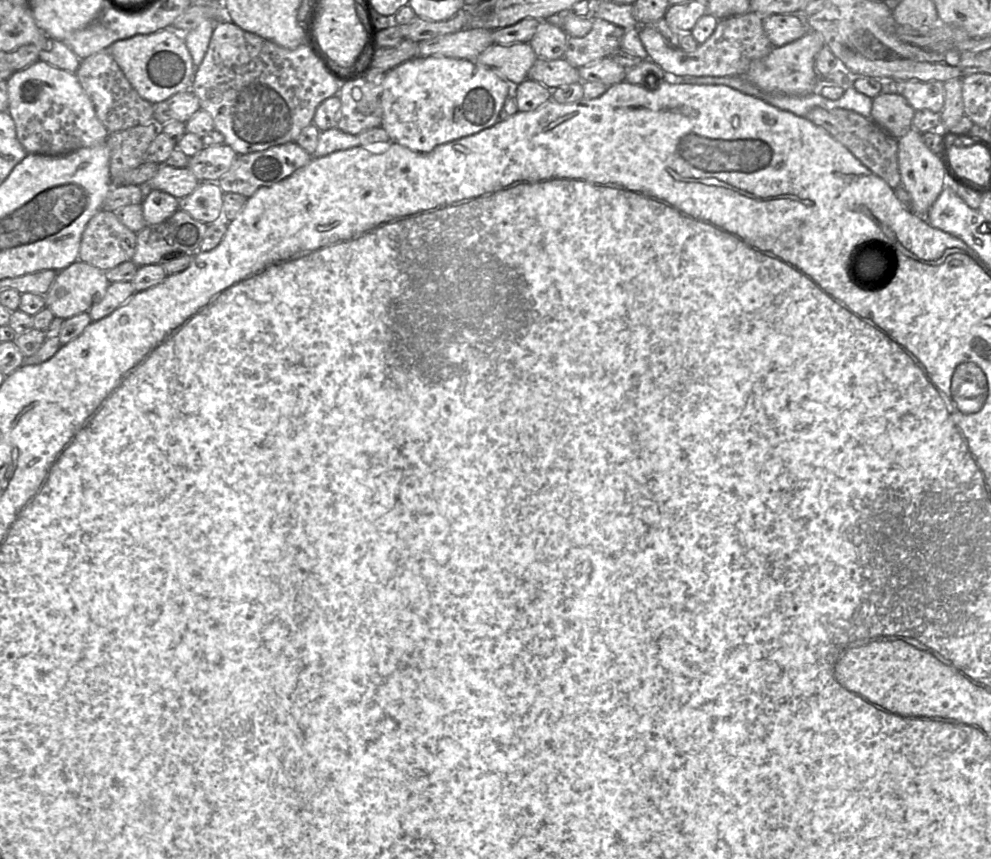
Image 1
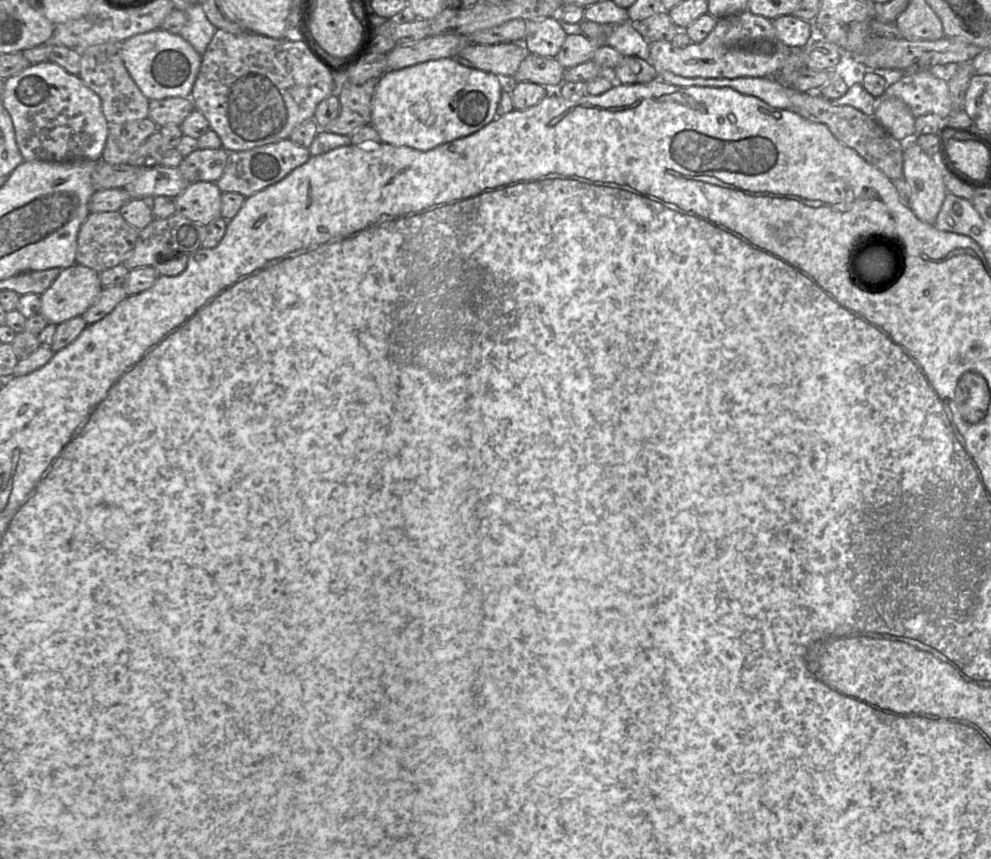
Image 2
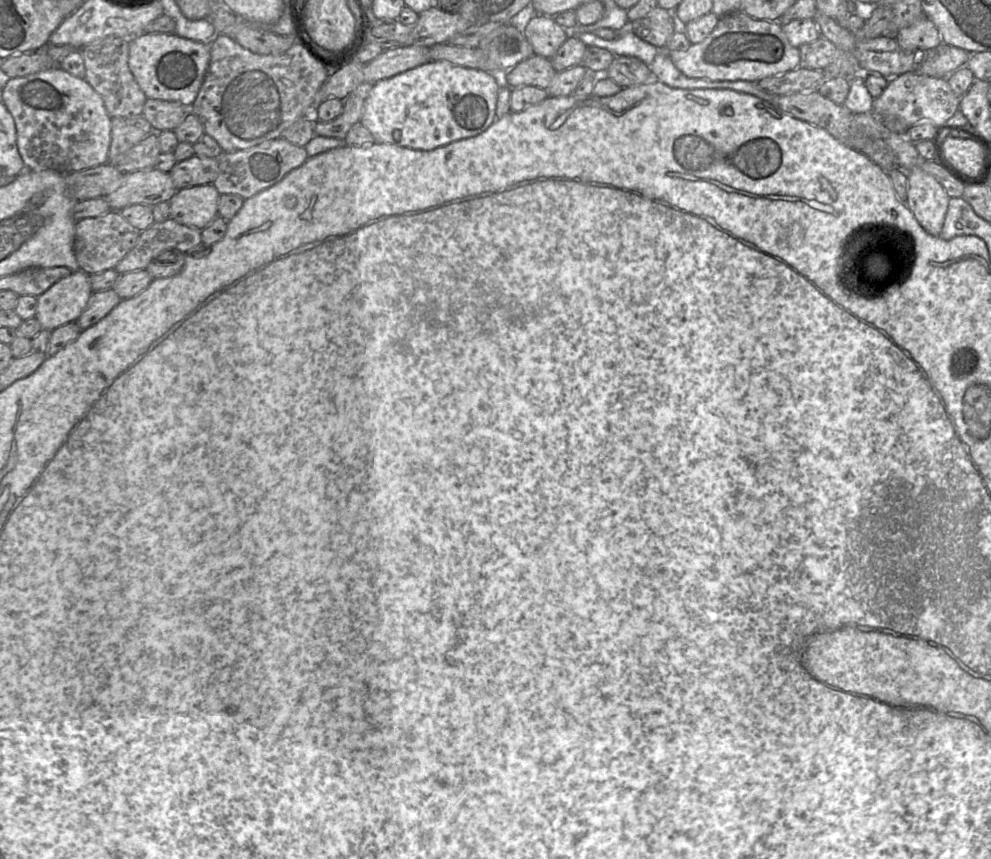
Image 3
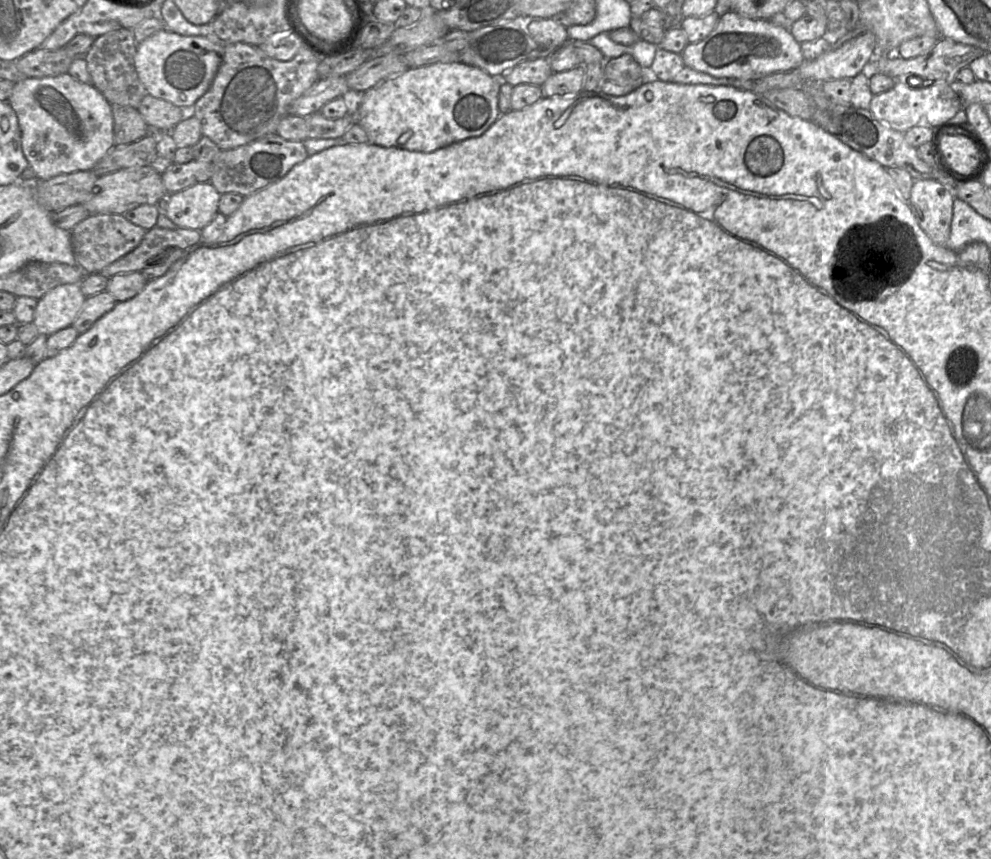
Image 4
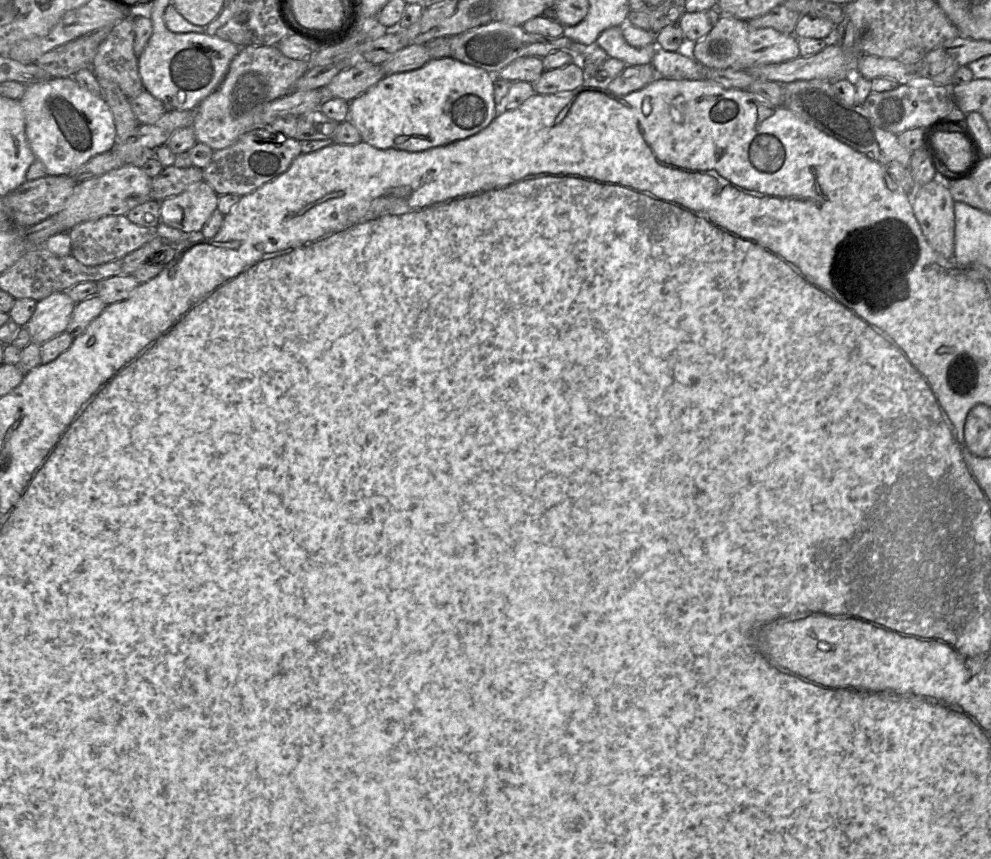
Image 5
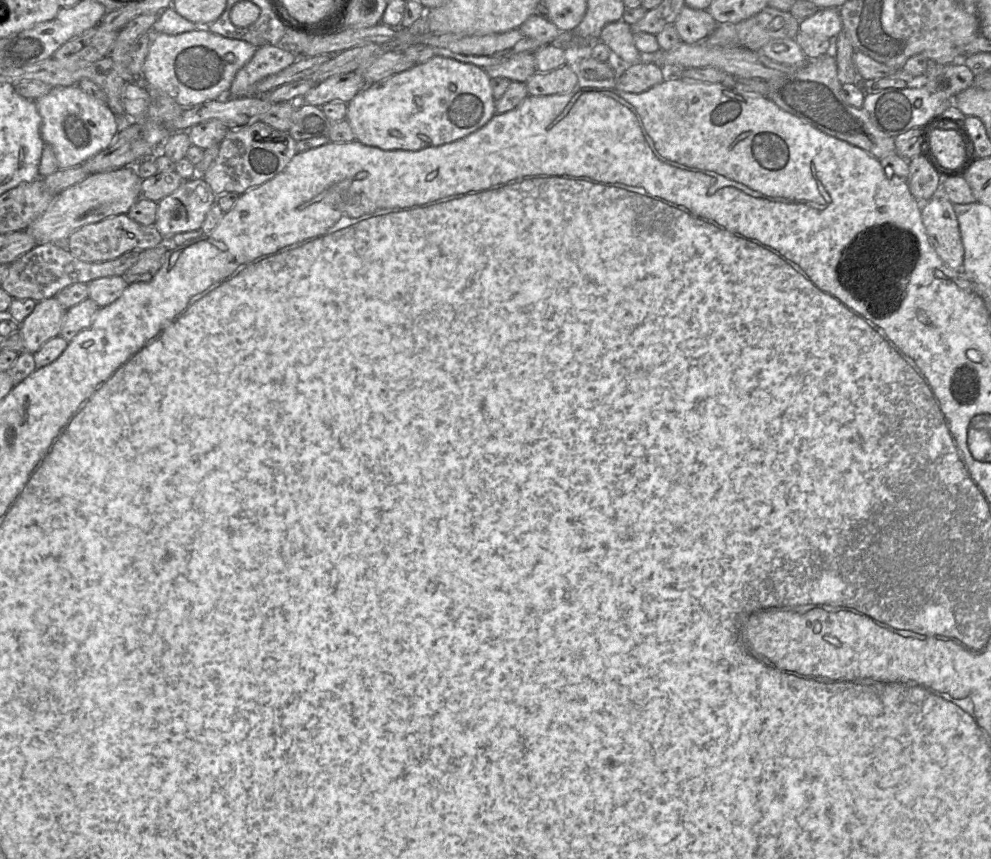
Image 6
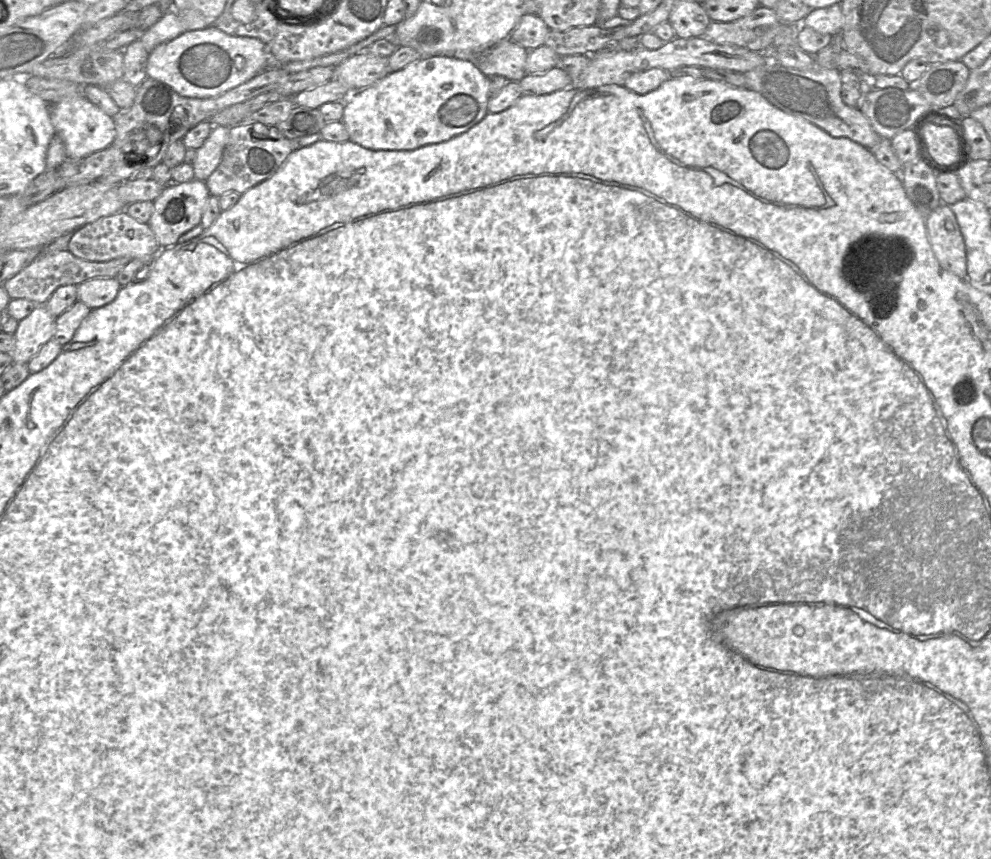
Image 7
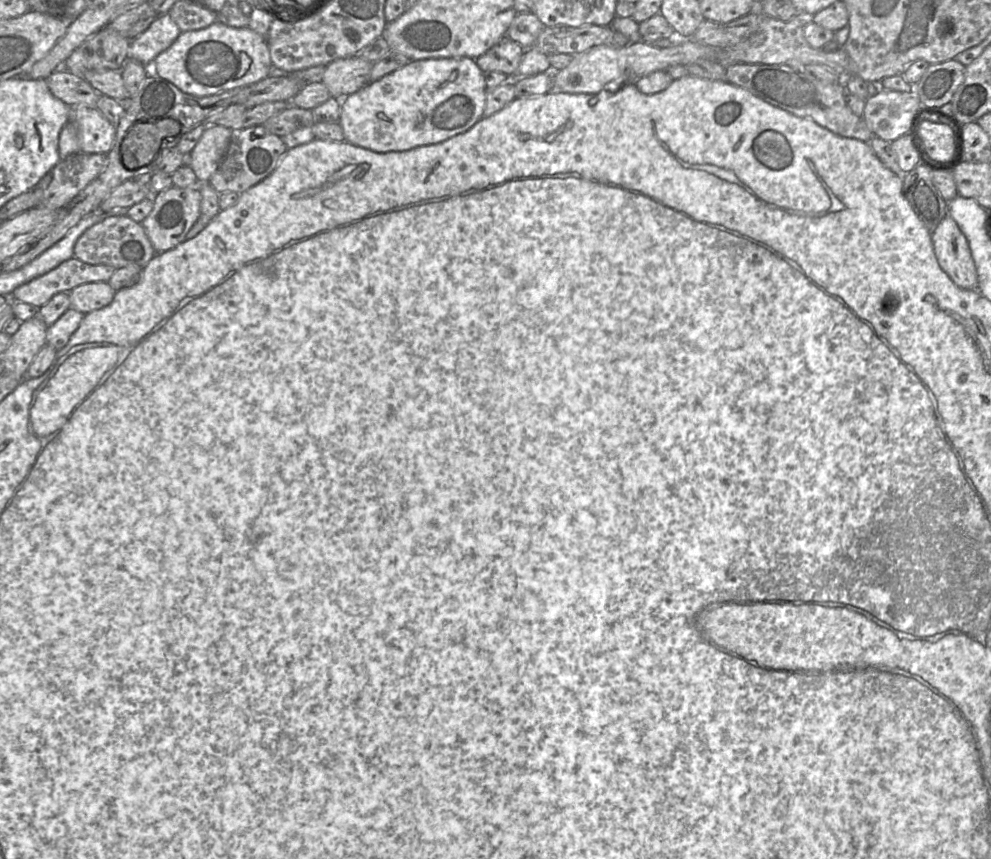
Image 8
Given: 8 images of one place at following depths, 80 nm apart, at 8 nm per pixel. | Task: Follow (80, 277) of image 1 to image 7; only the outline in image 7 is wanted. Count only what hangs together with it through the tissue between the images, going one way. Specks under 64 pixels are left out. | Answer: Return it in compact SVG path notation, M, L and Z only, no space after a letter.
M36 305L35 309L27 317L19 321L14 333L15 345L10 352L14 363L28 363L44 344L53 339L56 318L45 305Z

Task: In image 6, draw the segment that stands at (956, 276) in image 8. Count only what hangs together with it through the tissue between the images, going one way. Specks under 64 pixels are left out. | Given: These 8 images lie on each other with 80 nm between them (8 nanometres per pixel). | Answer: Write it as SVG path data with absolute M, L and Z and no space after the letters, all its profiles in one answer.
M940 182L940 195L934 195L929 201L922 203L921 216L926 233L935 249L938 256L944 261L944 263L950 268L961 268L963 264L964 248L961 240L959 224L956 214L953 209L953 204L945 196L942 195L942 188Z

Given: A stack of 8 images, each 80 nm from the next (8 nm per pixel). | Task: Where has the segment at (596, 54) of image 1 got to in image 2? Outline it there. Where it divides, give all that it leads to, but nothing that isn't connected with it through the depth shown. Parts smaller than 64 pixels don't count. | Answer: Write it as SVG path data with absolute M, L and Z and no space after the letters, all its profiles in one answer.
M602 25L598 37L588 38L583 34L567 35L556 60L565 68L570 69L587 61L592 61L595 52L604 46L612 32L613 25Z

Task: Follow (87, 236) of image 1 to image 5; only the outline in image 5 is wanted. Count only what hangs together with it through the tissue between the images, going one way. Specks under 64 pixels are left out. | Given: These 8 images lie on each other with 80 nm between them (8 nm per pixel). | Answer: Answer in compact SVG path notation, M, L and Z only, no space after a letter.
M109 215L82 222L69 230L71 255L86 266L112 262L142 247L156 235L156 228L131 222L126 215Z

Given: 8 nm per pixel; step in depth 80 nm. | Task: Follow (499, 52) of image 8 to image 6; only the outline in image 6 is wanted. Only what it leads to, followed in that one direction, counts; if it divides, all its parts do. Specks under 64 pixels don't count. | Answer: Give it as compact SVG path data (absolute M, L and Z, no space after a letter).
M531 52L518 53L499 65L483 69L490 79L506 78L510 81L526 83L536 73L534 54Z

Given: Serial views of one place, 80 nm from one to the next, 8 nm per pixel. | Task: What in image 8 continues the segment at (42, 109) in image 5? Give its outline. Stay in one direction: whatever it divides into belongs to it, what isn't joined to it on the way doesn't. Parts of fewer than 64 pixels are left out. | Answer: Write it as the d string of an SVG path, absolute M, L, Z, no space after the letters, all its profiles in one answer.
M70 106L71 122L78 127L82 153L108 154L116 137L111 124L96 107Z

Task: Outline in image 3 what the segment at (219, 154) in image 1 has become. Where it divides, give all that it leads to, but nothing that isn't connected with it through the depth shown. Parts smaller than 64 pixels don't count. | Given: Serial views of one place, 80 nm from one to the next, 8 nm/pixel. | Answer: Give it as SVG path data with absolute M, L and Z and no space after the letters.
M193 155L188 159L177 162L169 174L177 190L213 184L219 175L219 160Z

